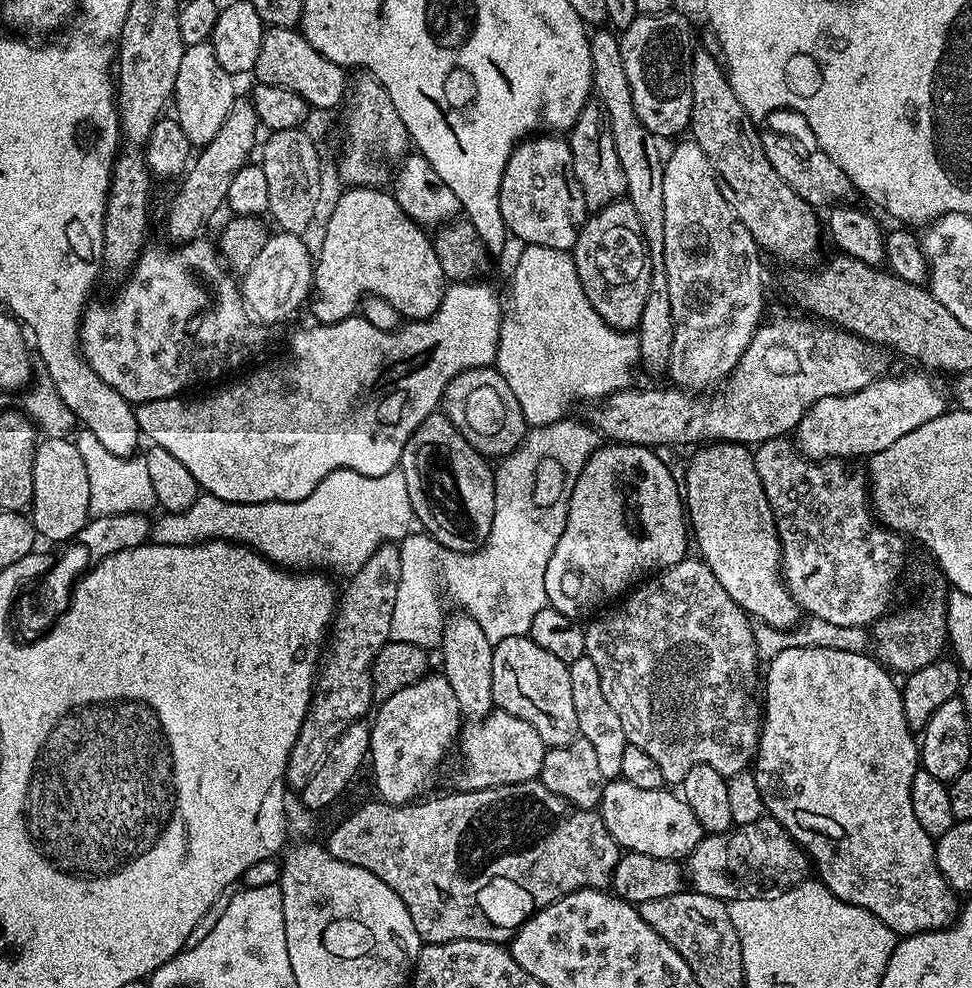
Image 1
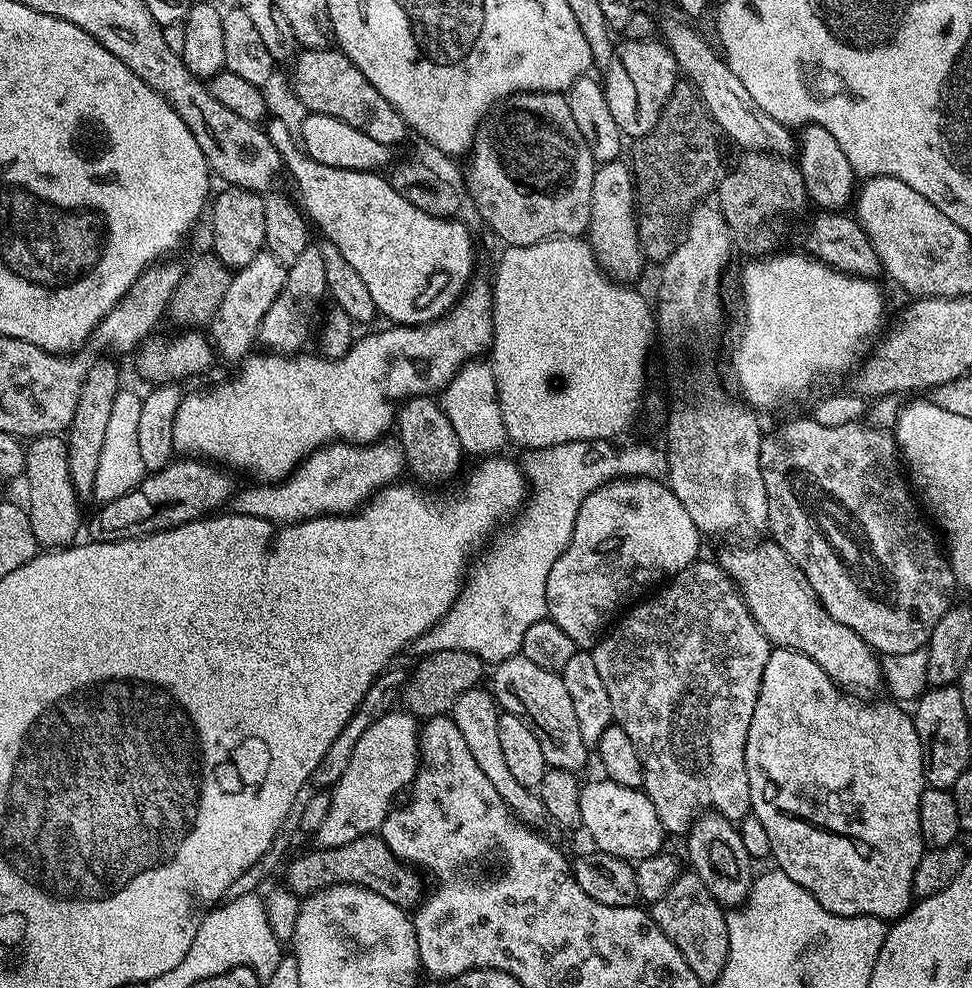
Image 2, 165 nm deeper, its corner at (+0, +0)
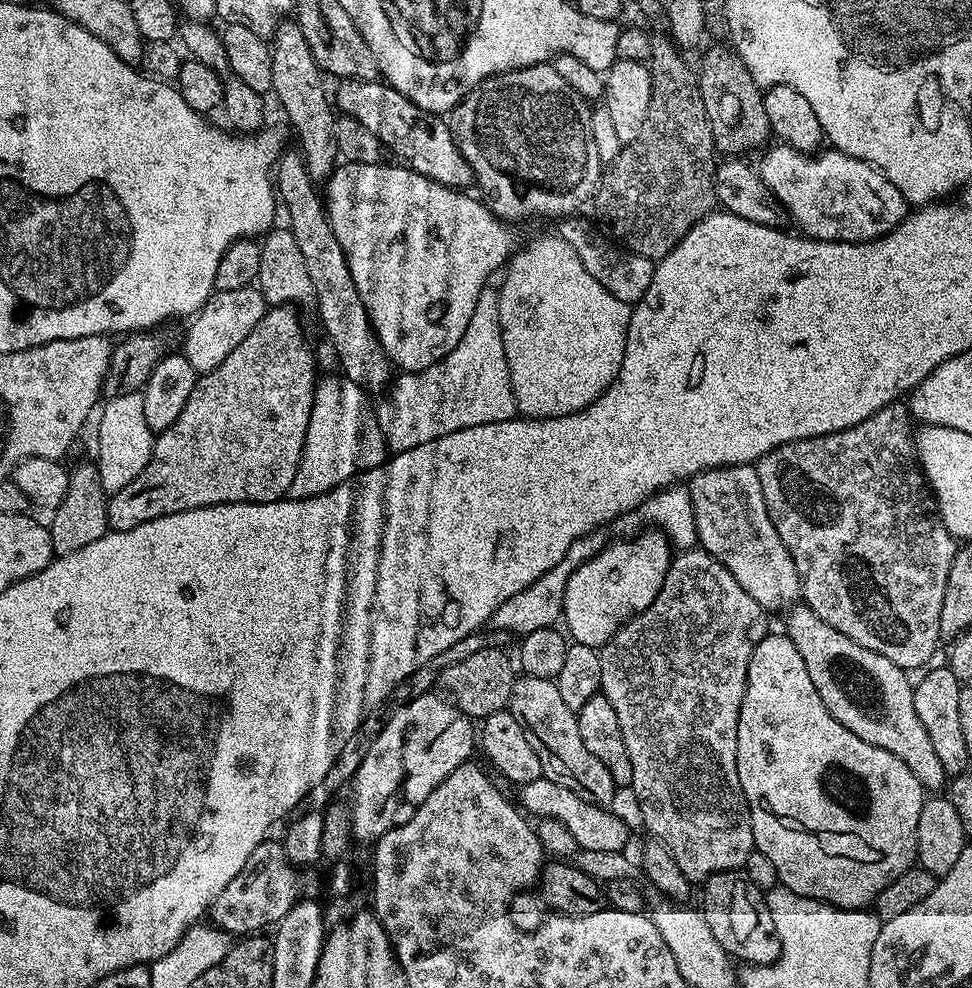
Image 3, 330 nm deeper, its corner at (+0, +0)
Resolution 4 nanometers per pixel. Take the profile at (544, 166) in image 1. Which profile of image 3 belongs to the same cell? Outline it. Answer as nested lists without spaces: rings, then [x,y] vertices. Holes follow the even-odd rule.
[[[551,63],[515,68],[512,72],[500,72],[497,76],[487,76],[481,84],[470,89],[460,99],[460,103],[452,109],[450,127],[452,137],[462,154],[462,158],[466,158],[466,162],[470,164],[475,187],[477,189],[480,187],[484,191],[485,197],[483,196],[483,199],[486,201],[488,209],[500,220],[513,222],[512,220],[528,220],[531,216],[556,216],[555,218],[571,216],[579,213],[581,211],[580,207],[586,202],[588,204],[596,194],[597,185],[602,175],[602,165],[598,154],[598,146],[594,142],[594,134],[592,133],[592,114],[589,101],[585,100],[583,96],[579,96],[560,77],[558,70],[552,68]]]

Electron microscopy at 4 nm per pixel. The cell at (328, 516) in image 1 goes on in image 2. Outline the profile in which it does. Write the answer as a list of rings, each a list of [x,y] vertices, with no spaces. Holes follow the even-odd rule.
[[[380,438],[375,442],[328,442],[323,448],[309,453],[296,465],[296,468],[288,476],[279,482],[268,482],[264,488],[252,488],[249,492],[233,495],[230,508],[237,516],[253,516],[270,520],[279,525],[295,524],[297,520],[311,520],[313,516],[327,516],[329,514],[347,514],[359,509],[365,503],[366,498],[373,492],[379,492],[381,488],[399,481],[400,471],[406,468],[404,448],[399,439]]]

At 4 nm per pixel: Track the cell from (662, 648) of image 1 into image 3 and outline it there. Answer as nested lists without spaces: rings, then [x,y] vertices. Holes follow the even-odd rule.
[[[697,546],[673,555],[672,564],[668,568],[666,578],[662,582],[662,590],[658,590],[658,598],[646,606],[644,612],[633,616],[628,623],[623,624],[604,647],[599,649],[602,678],[600,679],[600,692],[614,706],[614,714],[618,714],[618,726],[622,726],[622,738],[626,742],[626,750],[630,753],[630,766],[632,767],[632,782],[630,791],[636,795],[636,804],[640,807],[640,816],[644,819],[646,827],[652,831],[651,835],[664,844],[678,862],[678,870],[690,882],[703,882],[709,880],[716,872],[735,872],[743,869],[745,862],[754,850],[754,834],[750,822],[750,810],[744,797],[742,786],[738,782],[736,773],[736,751],[738,750],[738,714],[742,710],[742,698],[746,694],[748,673],[756,654],[758,642],[769,635],[766,610],[738,582],[734,582],[734,574],[722,566],[714,557]]]

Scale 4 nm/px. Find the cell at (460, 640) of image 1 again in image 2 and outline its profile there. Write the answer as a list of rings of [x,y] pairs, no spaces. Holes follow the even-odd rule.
[[[477,686],[466,694],[462,694],[462,698],[451,710],[452,721],[458,726],[458,730],[462,730],[462,738],[470,749],[474,763],[482,769],[482,774],[486,774],[487,780],[494,785],[494,790],[498,790],[498,795],[502,798],[504,805],[511,810],[512,815],[521,824],[540,826],[536,824],[545,823],[546,820],[544,804],[533,789],[522,786],[522,782],[514,778],[510,770],[510,762],[502,750],[504,738],[500,730],[501,709],[491,691],[484,689],[483,692],[482,689],[483,687]]]

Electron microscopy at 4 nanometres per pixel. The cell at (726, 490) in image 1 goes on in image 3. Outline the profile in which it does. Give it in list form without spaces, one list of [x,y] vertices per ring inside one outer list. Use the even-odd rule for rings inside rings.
[[[803,602],[791,605],[787,612],[783,631],[790,642],[794,642],[798,654],[802,654],[810,682],[814,682],[814,690],[818,690],[818,698],[826,702],[826,710],[830,710],[846,730],[858,734],[862,742],[882,746],[890,750],[894,758],[902,758],[924,789],[943,789],[946,773],[926,734],[926,726],[922,726],[918,714],[914,714],[914,685],[907,671],[890,662],[890,658],[866,650],[866,646],[858,646],[855,638],[835,624],[822,622]]]

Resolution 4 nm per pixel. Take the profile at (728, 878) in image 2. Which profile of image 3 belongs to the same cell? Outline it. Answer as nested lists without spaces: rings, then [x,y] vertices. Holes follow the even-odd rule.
[[[743,871],[716,872],[703,881],[704,904],[702,911],[714,938],[728,951],[729,957],[749,964],[773,964],[780,956],[780,939],[770,918],[765,893],[750,882]]]

